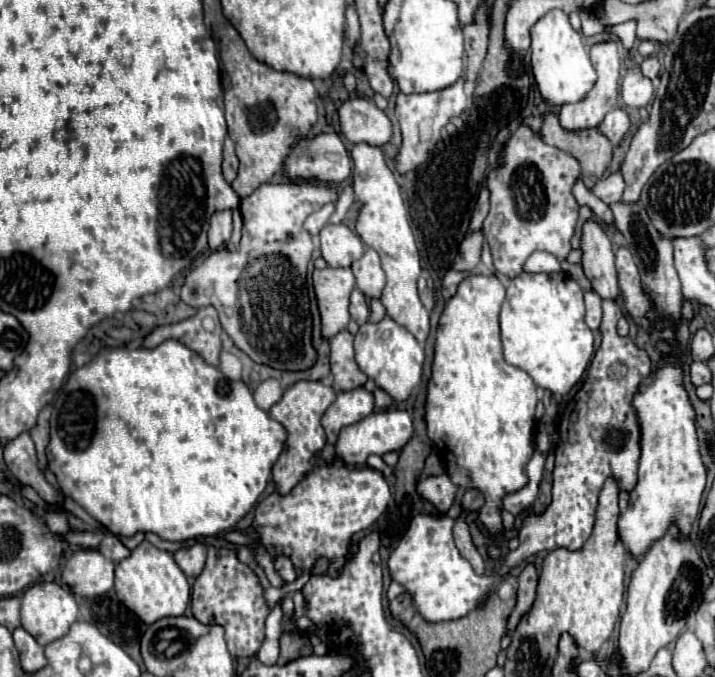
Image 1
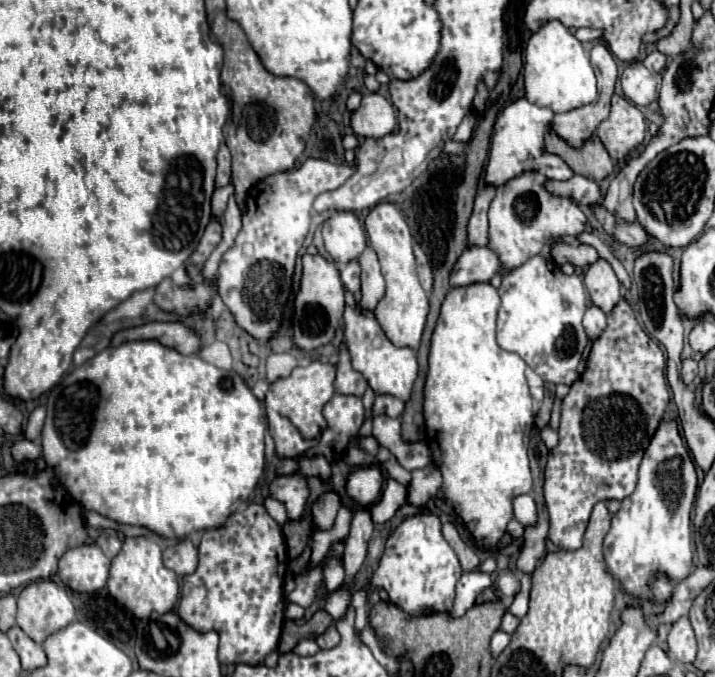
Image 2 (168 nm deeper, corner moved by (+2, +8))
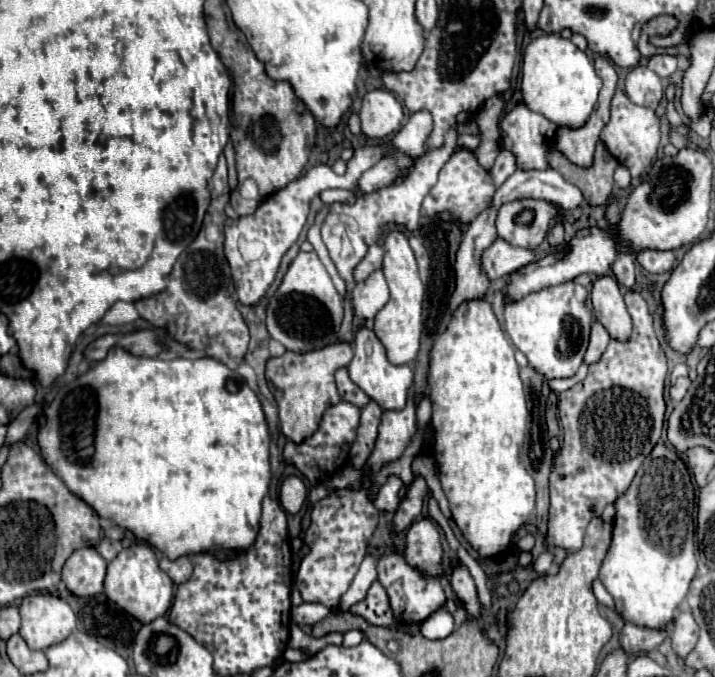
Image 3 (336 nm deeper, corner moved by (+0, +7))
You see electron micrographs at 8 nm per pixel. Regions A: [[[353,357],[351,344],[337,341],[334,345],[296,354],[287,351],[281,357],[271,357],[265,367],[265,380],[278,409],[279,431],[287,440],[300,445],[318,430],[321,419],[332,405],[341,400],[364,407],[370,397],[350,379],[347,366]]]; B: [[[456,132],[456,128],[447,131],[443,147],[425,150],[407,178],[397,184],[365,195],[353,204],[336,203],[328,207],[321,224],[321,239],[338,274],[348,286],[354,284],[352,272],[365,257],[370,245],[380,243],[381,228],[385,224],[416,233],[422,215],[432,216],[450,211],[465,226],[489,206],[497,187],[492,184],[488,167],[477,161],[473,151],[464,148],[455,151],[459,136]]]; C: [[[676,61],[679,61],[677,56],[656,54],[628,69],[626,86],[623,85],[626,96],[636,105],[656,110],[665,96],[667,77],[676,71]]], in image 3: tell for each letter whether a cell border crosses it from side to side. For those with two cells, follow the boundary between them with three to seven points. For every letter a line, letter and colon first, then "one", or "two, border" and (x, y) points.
A: two, border (346, 368), (341, 366), (334, 373), (336, 390), (341, 399)
B: two, border (455, 151), (441, 167), (437, 181), (423, 198), (420, 208), (422, 214)
C: two, border (645, 62), (654, 71), (664, 81)

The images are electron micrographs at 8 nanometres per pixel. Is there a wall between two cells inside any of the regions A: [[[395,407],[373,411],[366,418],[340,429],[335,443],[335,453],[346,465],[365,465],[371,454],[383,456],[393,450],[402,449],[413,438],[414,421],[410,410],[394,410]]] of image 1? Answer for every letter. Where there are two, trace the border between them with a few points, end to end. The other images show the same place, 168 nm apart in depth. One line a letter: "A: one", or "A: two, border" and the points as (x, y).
A: one

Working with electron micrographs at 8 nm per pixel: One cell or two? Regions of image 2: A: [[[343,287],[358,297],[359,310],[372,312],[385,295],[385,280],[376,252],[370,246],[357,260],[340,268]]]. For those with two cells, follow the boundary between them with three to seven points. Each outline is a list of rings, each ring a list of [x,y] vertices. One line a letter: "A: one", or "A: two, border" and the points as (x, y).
A: two, border (357, 259), (360, 267), (359, 296)

